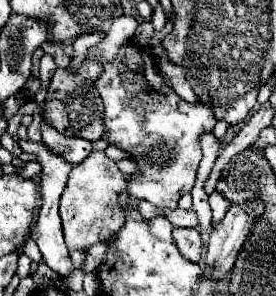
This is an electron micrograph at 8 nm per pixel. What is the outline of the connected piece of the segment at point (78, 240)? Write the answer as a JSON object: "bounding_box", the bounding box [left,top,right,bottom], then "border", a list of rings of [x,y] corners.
{"bounding_box":[60,151,126,251],"border":[[[92,151],[80,165],[72,167],[60,199],[62,231],[68,251],[86,251],[98,241],[110,239],[122,229],[124,211],[118,207],[118,193],[126,189],[126,177],[104,151]]]}

